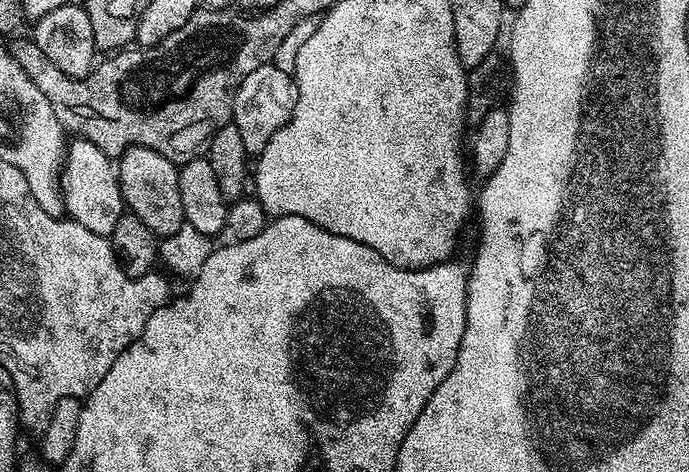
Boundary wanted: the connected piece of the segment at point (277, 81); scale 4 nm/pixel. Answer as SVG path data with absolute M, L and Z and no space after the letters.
M275 63L263 64L258 66L258 70L246 74L246 78L240 83L240 89L236 91L236 97L232 103L232 120L238 126L238 134L242 134L242 142L250 154L259 154L269 144L274 133L290 119L297 102L298 90L293 73L278 70Z

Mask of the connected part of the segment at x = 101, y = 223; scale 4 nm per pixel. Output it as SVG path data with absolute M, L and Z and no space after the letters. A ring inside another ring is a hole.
M83 138L72 140L67 145L60 187L64 190L65 213L71 219L86 226L86 230L94 230L94 234L111 237L114 226L118 226L118 218L125 215L126 205L120 193L117 165L105 149Z

